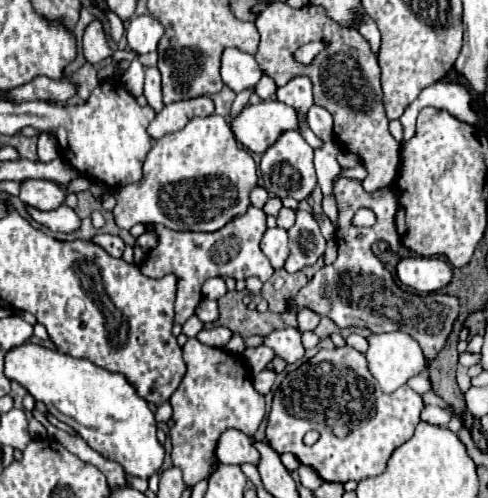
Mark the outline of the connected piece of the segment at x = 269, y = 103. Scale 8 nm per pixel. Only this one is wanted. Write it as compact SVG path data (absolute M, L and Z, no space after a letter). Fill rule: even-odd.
M264 100L256 106L246 106L230 120L230 126L242 146L262 154L284 130L298 130L298 116L294 108L278 100Z

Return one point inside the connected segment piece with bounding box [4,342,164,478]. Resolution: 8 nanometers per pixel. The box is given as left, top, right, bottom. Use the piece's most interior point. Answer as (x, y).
(103, 406)

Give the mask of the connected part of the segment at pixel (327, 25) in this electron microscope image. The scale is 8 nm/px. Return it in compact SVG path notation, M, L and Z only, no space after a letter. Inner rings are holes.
M272 2L256 18L256 28L260 32L256 60L262 72L272 76L278 86L298 74L310 76L314 84L314 104L332 114L338 146L358 154L368 170L368 176L362 180L364 190L374 192L388 186L396 174L400 144L388 132L388 120L382 108L380 66L368 40L354 26L342 26L332 20L326 10L316 4L306 4L294 10L284 2ZM308 42L326 42L326 48L310 64L302 64L296 60L296 50Z

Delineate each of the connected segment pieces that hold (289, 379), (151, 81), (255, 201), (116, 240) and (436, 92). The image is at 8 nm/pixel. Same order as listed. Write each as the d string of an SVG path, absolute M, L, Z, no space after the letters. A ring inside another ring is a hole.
M350 346L320 350L308 364L290 372L274 392L266 440L276 452L290 452L302 464L314 468L326 482L360 482L384 472L390 452L414 434L422 408L420 394L408 386L384 394L370 374L364 354L358 350ZM308 430L320 432L320 440L314 446L302 444Z
M146 68L146 82L144 82L144 96L148 104L160 112L164 108L162 104L162 92L160 92L160 72L158 68Z
M254 186L254 188L250 190L250 204L252 204L252 206L262 208L262 206L266 204L266 200L268 200L268 192L266 192L262 186Z
M96 234L92 240L94 240L96 244L100 244L110 256L120 258L122 252L124 252L124 242L122 242L120 236L112 236L112 234Z
M434 82L428 88L424 88L414 102L410 102L400 116L400 122L404 126L404 140L408 140L414 134L414 124L416 116L422 108L434 106L448 110L452 116L458 120L472 124L472 108L470 108L470 94L462 84L452 84L452 82Z

